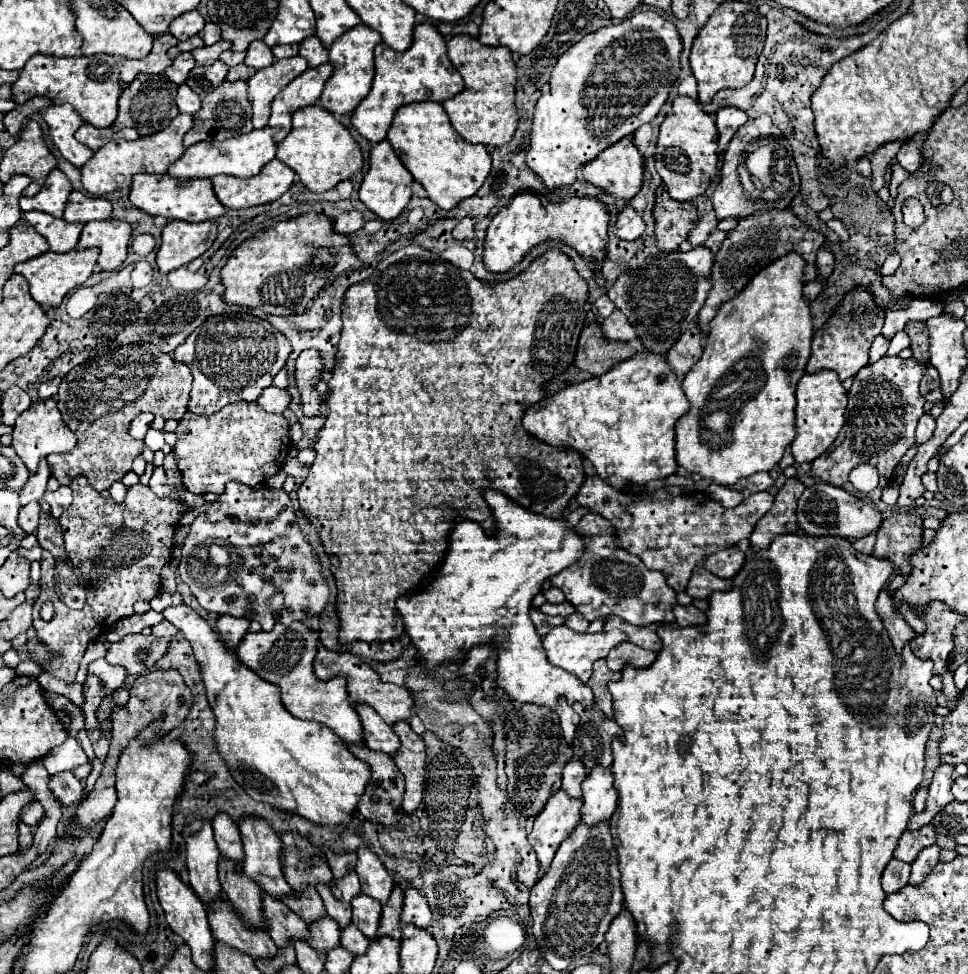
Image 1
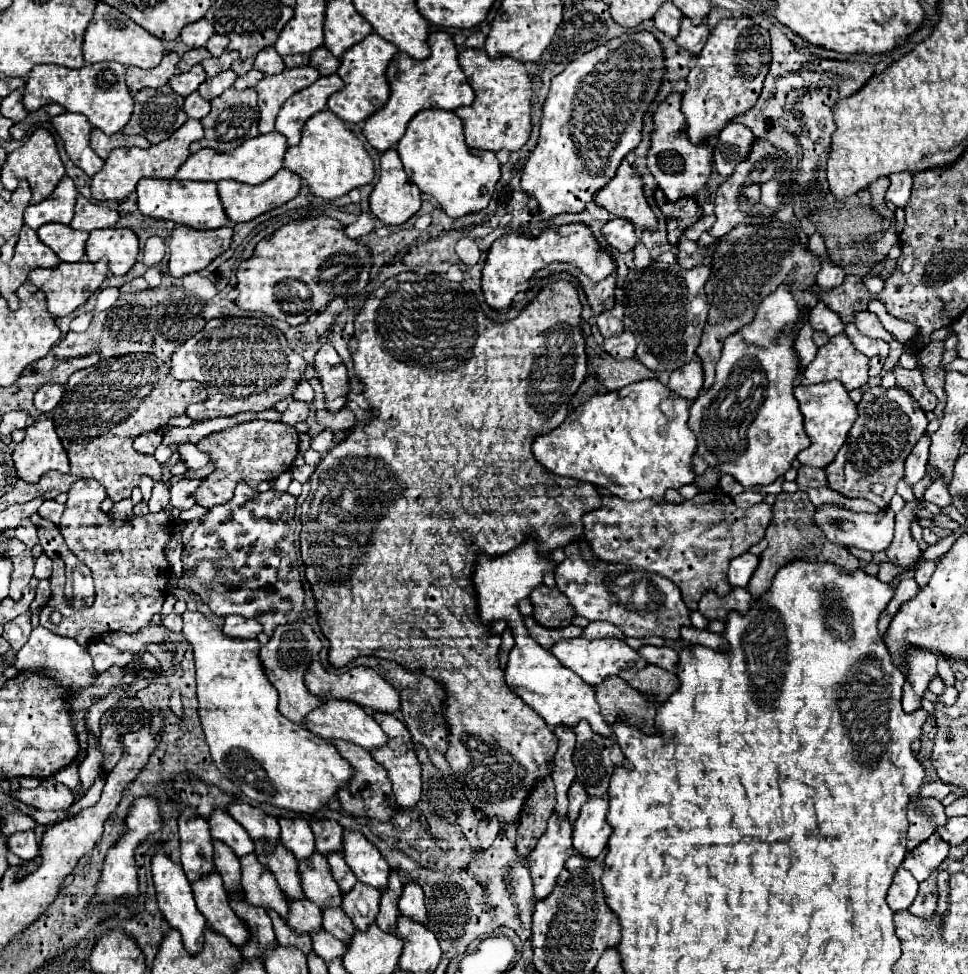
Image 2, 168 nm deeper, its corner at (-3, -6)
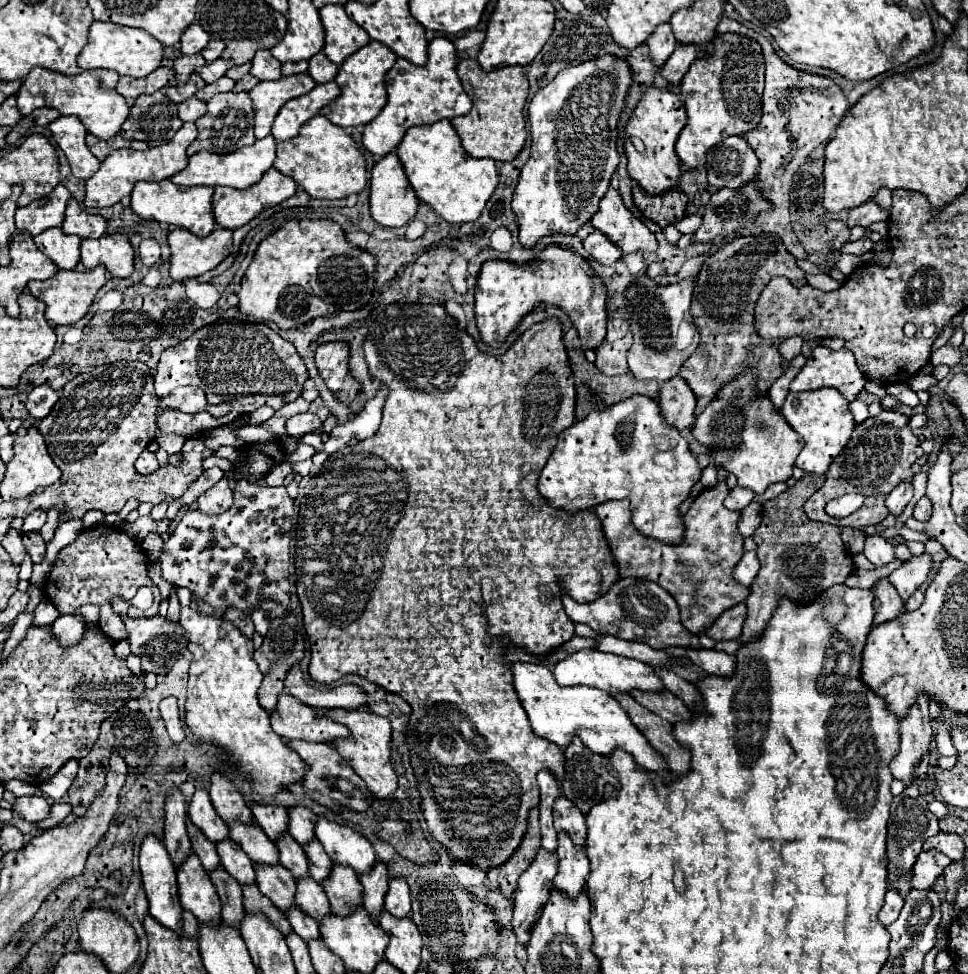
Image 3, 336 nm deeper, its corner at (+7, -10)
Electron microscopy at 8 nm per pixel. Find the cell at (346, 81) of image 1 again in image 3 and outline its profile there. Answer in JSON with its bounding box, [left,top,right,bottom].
[320,41,396,127]

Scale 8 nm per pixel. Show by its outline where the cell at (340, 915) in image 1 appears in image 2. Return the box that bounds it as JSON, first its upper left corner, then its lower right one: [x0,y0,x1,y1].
[298,851,342,907]

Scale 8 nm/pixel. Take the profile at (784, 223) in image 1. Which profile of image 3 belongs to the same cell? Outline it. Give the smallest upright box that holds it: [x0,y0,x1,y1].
[680,235,806,415]

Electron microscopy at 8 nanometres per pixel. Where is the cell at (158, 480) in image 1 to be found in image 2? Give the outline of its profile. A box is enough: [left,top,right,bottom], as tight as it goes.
[170,479,202,509]

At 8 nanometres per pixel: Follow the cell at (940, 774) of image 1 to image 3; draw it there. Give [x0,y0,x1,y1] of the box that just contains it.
[888,795,940,897]

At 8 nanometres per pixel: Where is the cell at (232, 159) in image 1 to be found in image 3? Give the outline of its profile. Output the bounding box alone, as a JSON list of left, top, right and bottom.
[170,135,276,189]

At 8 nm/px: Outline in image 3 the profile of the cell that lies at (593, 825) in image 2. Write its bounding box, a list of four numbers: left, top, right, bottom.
[554,833,590,895]

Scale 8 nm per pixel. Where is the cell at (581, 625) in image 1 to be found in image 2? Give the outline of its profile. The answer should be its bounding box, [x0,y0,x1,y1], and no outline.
[584,623,626,641]

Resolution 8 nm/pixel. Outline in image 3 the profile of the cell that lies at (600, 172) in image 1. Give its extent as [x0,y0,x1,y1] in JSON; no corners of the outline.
[590,187,658,255]

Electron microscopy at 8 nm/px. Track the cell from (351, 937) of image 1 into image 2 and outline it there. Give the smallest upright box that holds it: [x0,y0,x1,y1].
[322,907,356,943]

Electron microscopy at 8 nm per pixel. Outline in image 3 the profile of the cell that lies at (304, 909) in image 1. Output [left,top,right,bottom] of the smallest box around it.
[228,823,278,865]

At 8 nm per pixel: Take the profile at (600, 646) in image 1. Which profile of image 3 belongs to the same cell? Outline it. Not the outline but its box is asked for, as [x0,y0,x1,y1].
[552,649,664,693]

